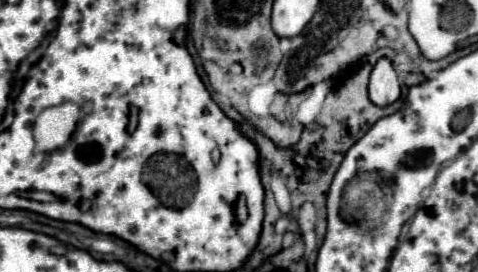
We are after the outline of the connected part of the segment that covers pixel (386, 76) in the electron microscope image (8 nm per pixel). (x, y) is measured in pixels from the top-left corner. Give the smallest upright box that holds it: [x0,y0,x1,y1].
[369,58,401,106]

